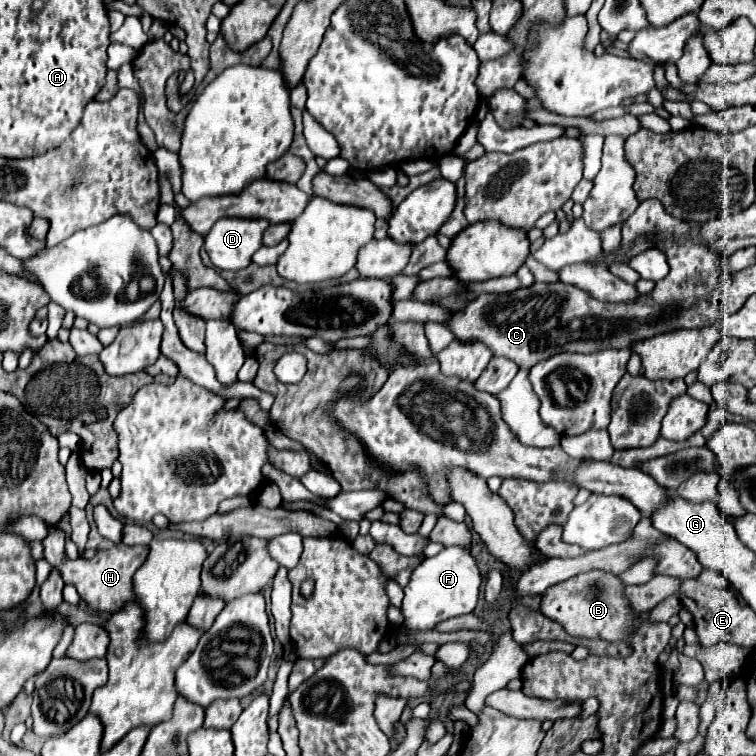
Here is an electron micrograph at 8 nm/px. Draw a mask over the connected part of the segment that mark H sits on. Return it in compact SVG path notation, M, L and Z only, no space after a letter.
M50 528L50 536L42 542L44 544L44 558L54 564L54 568L60 572L64 584L72 584L80 598L96 612L118 612L122 606L128 602L136 602L136 594L132 588L132 576L134 572L146 562L148 556L148 546L126 546L126 544L116 544L108 550L100 550L94 558L84 560L76 558L70 560L64 554L64 532L58 528Z

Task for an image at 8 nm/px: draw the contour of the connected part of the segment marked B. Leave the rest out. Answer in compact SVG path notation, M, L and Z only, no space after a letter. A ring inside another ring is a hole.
M592 570L546 590L546 594L542 596L540 612L550 620L560 622L568 634L580 638L622 640L622 630L626 630L626 622L634 622L634 618L638 618L622 610L622 590L624 584L618 580L618 576L602 574L602 570Z

